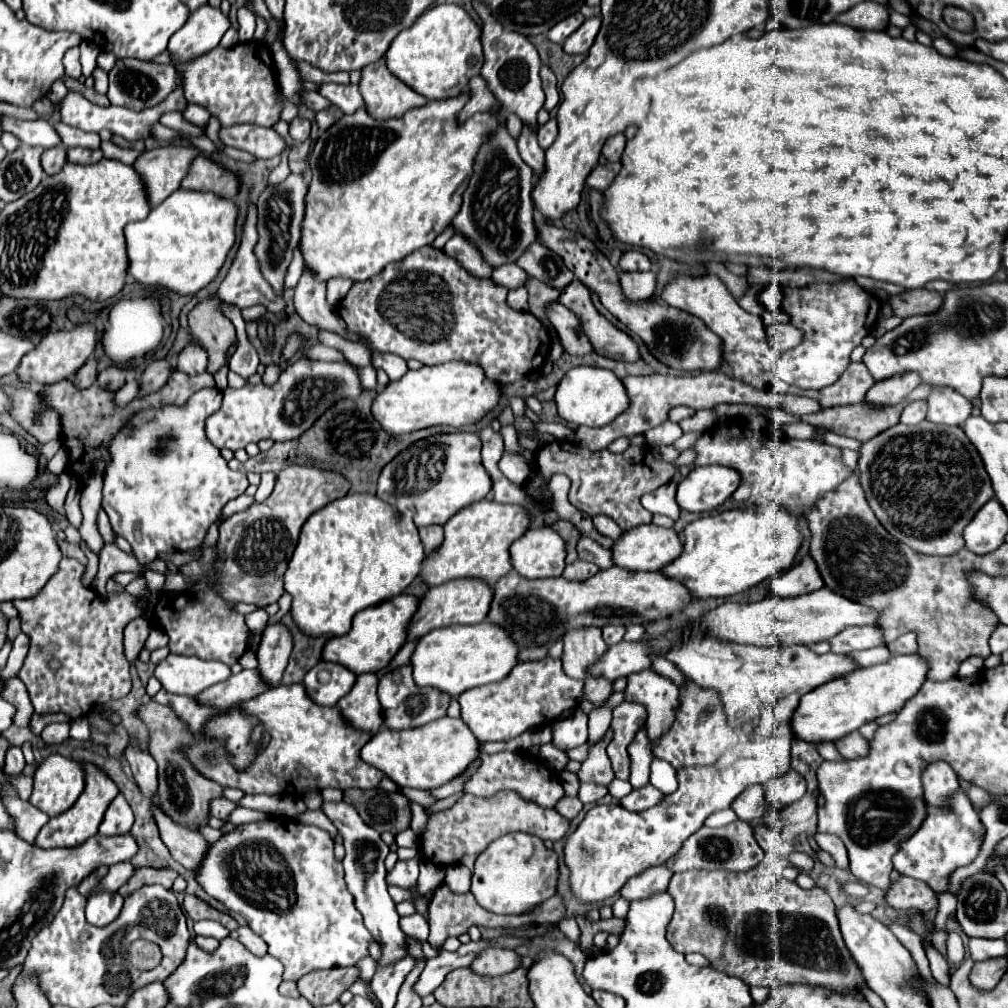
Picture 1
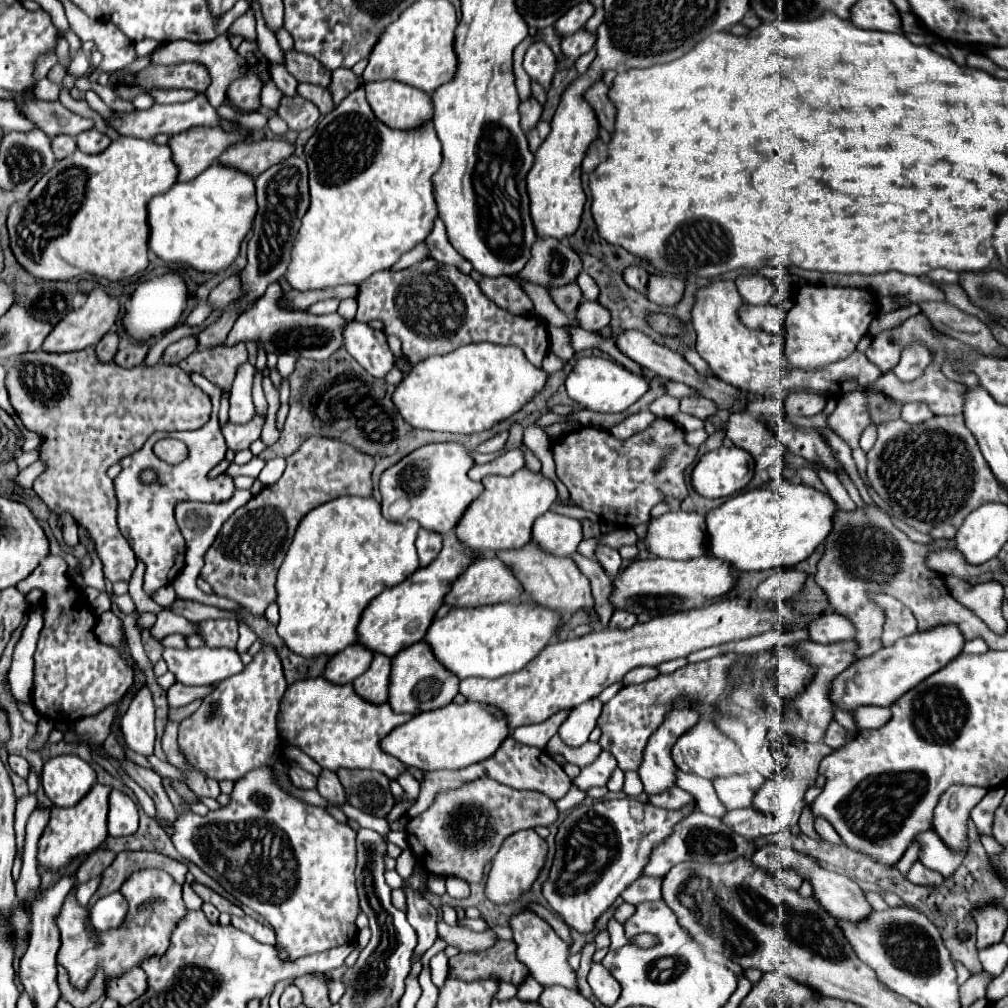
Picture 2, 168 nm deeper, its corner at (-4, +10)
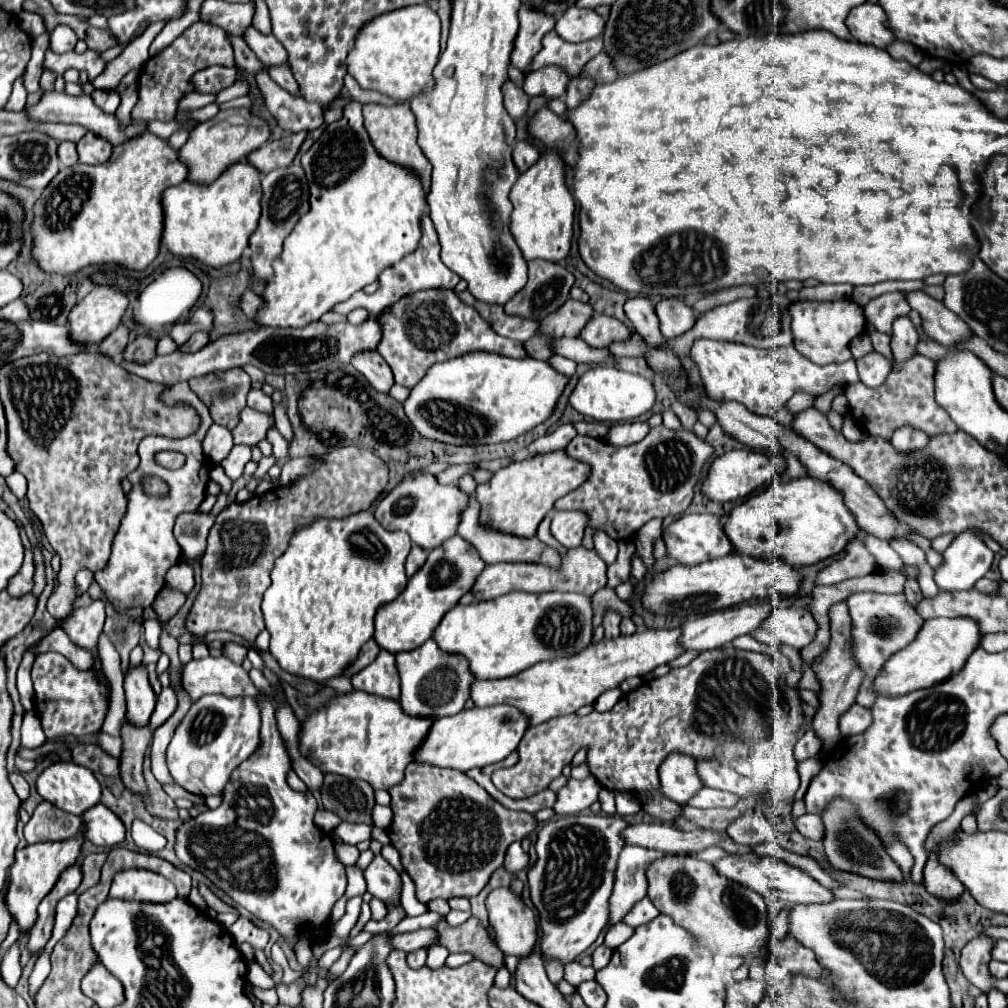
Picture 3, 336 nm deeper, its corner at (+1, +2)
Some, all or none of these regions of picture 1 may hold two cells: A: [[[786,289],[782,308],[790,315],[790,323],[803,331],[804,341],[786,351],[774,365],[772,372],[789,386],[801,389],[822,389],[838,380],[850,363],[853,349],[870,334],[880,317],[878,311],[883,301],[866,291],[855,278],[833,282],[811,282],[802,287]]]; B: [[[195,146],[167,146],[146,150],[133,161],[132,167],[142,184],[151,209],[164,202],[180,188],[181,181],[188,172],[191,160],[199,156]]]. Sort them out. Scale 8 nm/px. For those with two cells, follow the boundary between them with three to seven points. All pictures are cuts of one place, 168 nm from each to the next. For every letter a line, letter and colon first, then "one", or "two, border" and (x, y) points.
A: one
B: one

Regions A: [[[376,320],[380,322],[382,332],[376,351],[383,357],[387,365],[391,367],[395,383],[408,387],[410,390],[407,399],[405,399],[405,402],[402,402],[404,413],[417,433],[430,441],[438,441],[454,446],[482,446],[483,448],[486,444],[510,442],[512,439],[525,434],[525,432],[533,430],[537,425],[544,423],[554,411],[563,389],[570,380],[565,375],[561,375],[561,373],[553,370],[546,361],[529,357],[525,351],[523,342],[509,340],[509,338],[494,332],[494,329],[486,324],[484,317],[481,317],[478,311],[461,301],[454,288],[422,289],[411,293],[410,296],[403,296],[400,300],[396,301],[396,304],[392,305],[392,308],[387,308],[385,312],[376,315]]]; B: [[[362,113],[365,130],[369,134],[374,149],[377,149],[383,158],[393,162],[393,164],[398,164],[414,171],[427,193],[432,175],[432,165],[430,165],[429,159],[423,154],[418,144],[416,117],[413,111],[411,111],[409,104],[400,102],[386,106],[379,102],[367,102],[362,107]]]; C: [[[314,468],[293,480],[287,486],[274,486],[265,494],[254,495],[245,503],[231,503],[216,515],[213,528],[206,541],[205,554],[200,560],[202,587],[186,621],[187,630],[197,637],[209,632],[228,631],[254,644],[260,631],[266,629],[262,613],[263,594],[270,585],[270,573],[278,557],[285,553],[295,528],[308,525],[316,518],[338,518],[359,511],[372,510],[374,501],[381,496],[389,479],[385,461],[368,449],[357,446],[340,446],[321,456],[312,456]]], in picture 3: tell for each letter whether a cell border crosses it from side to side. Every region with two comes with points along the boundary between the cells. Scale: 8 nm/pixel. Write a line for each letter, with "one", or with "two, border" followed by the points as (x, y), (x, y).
A: two, border (527, 356), (519, 358), (485, 350), (467, 351), (451, 359), (434, 363), (410, 390)
B: one
C: one

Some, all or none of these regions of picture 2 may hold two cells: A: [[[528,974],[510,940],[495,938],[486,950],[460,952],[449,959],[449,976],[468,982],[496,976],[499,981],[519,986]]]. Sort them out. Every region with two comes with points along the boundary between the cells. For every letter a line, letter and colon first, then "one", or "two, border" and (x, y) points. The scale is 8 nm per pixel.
A: one

